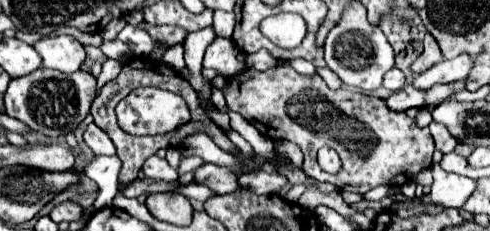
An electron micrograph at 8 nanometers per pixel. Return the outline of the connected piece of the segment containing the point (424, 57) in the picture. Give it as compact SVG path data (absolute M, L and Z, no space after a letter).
M425 34L425 50L421 52L421 56L411 64L411 70L415 74L421 74L425 70L429 70L431 66L435 66L437 62L443 60L443 54L437 46L437 42L433 42L433 36L431 34Z

